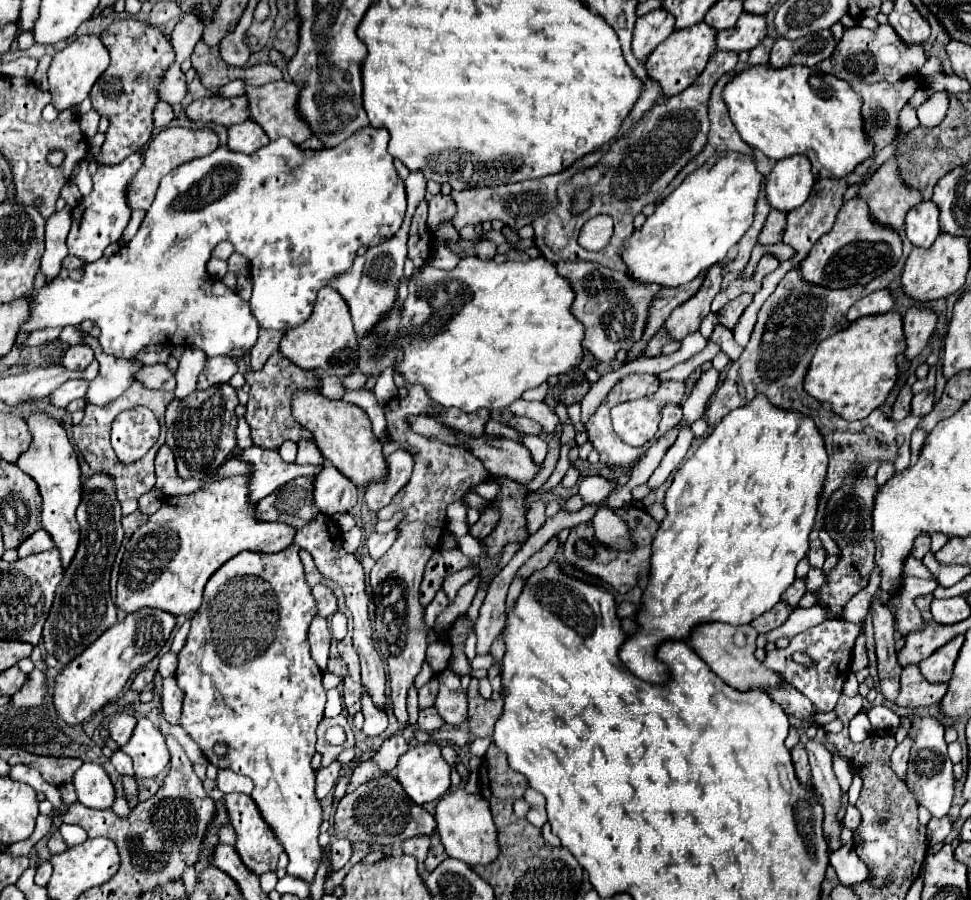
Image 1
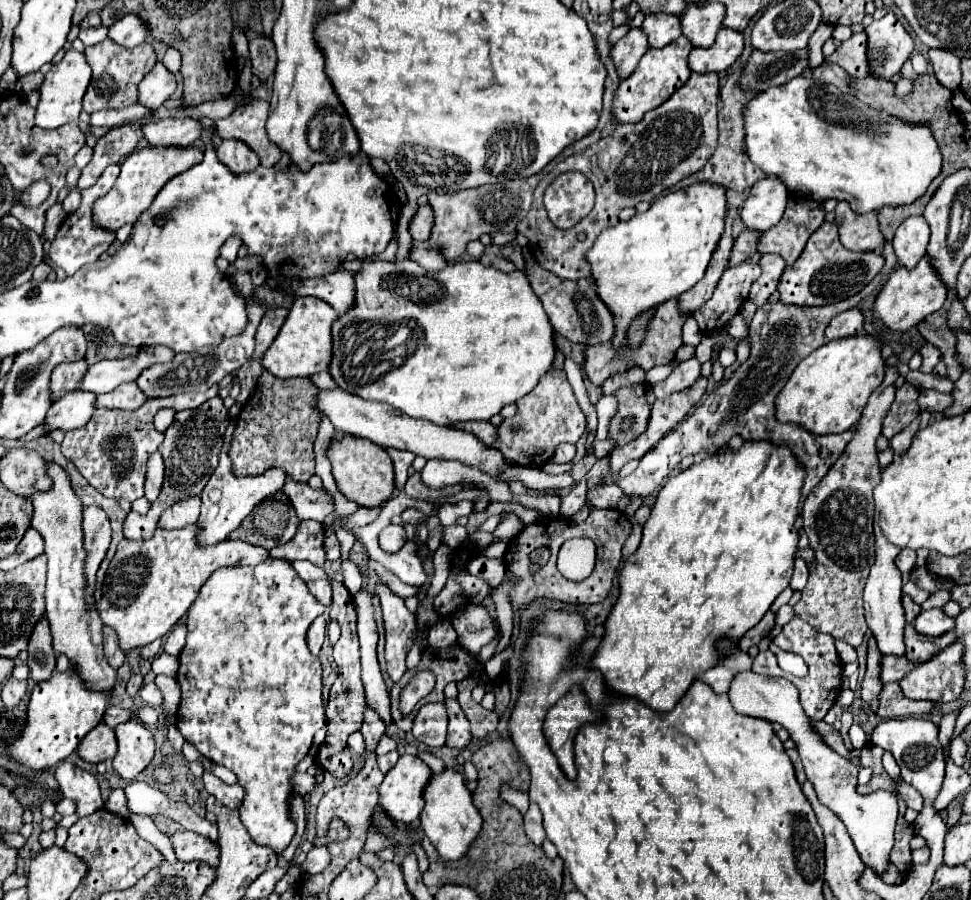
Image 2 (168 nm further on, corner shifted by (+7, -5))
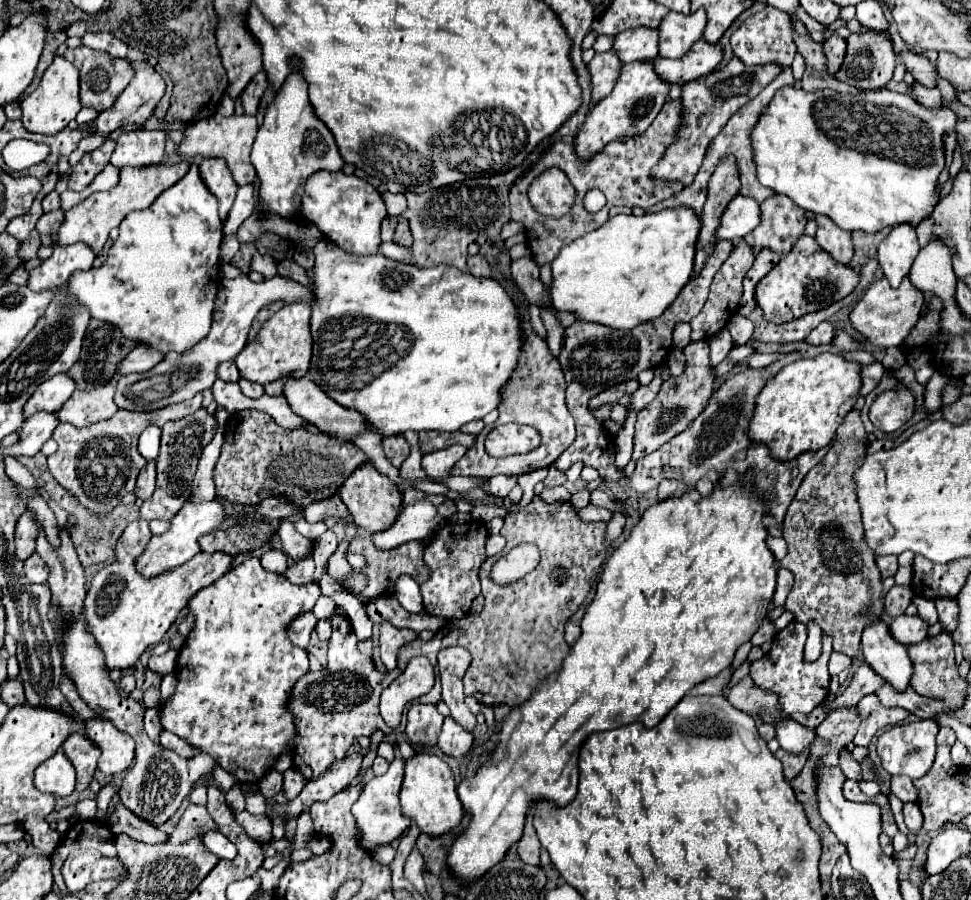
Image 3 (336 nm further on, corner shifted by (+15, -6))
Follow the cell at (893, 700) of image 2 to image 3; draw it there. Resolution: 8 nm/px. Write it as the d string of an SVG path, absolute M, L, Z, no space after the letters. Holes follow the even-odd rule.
M877 694L865 696L857 704L857 710L861 716L861 726L853 738L855 746L867 746L879 728L889 726L889 724L895 726L895 724L907 720L907 716L909 716L909 712L905 712L903 708L885 708L877 700Z

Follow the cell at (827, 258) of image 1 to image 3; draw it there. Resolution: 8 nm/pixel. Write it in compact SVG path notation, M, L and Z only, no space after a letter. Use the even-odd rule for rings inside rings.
M801 236L793 250L787 256L783 256L779 264L757 284L755 300L765 314L765 320L783 324L803 314L831 306L833 302L849 296L857 284L859 270L847 264L837 264L829 254L817 248L817 240L813 236Z

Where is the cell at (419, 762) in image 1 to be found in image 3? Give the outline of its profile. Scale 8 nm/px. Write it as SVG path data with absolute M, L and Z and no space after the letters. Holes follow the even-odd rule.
M395 758L383 776L367 780L359 800L353 804L353 816L361 828L361 846L365 850L369 850L373 844L393 842L393 840L401 838L405 834L405 830L409 828L411 820L401 814L401 806L399 806L399 790L401 790L403 774L405 774L405 760Z

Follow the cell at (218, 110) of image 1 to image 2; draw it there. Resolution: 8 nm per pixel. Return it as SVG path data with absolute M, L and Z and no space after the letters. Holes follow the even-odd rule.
M163 119L143 125L143 139L151 147L189 147L201 135L197 119Z

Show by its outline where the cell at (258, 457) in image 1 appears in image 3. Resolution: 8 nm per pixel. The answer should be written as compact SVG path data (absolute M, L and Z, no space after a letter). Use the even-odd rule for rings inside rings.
M215 500L213 502L185 502L181 512L177 512L177 516L171 520L171 528L165 534L159 534L159 536L151 538L145 552L137 558L137 570L143 576L157 576L157 574L161 574L169 568L185 564L195 554L201 552L199 538L217 530L217 528L221 528L227 518L229 518L227 508L221 502L215 502Z

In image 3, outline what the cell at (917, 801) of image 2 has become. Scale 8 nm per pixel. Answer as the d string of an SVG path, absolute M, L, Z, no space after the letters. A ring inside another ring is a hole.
M905 802L903 814L905 814L905 824L907 824L909 832L917 834L923 826L923 816L921 816L921 810L919 810L917 802Z

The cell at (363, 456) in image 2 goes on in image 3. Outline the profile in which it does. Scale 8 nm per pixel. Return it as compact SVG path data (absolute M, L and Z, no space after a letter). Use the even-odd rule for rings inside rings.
M371 462L361 464L361 468L357 468L357 472L353 472L353 476L343 482L343 486L339 488L339 496L353 516L353 522L367 528L369 532L379 532L391 526L401 510L401 488L397 488L397 484L391 482L385 474L377 472Z

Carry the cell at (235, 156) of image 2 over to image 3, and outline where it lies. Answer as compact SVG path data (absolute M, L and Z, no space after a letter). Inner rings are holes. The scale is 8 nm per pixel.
M205 158L203 162L199 162L199 170L201 170L201 178L209 186L209 190L217 196L219 216L221 216L221 220L225 220L227 212L233 206L237 188L239 188L237 182L233 180L233 174L229 172L229 166L225 164L225 160Z

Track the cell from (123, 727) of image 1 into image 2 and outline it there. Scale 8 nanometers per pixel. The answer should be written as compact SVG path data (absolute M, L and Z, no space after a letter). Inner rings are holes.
M99 723L95 729L91 729L77 747L77 755L93 765L97 765L99 761L113 759L115 751L117 751L117 739L113 735L113 729L107 727L105 723Z

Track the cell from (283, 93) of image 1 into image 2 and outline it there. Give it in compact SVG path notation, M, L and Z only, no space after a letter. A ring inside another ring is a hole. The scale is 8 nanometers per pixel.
M253 99L249 105L237 107L227 119L215 121L215 131L221 139L239 139L243 141L251 151L259 155L259 163L263 167L273 167L281 151L269 143L265 135L265 119L269 113L269 103Z

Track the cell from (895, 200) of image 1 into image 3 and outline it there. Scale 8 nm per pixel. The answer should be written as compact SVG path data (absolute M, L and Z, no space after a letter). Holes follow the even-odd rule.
M815 216L819 228L817 228L817 242L819 246L829 252L837 262L849 264L853 260L853 244L851 244L851 232L845 232L843 228L837 228L829 216Z

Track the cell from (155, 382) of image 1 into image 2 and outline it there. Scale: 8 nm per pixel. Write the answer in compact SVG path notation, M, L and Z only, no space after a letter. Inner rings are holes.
M125 383L125 385L119 385L111 393L97 395L95 397L95 407L133 411L133 409L139 409L145 401L147 401L147 397L139 391L139 387L135 383Z

